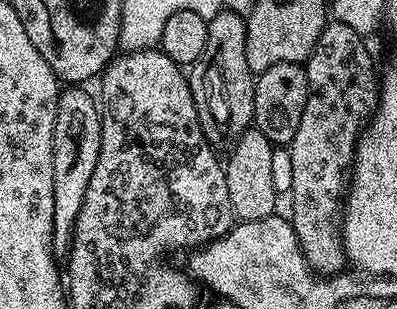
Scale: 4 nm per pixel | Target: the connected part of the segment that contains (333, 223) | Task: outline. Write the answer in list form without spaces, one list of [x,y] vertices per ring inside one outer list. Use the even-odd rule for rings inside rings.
[[[327,21],[324,32],[320,32],[320,40],[316,40],[316,48],[312,48],[304,63],[308,76],[308,100],[304,104],[300,128],[296,128],[296,136],[292,136],[288,147],[292,162],[288,217],[294,226],[304,260],[308,260],[316,274],[323,276],[341,274],[348,266],[342,247],[342,208],[346,188],[350,184],[350,171],[358,140],[366,128],[366,123],[370,121],[371,114],[378,109],[380,74],[377,69],[374,71],[374,58],[370,55],[366,42],[367,39],[357,34],[353,28],[348,28],[348,24]]]

